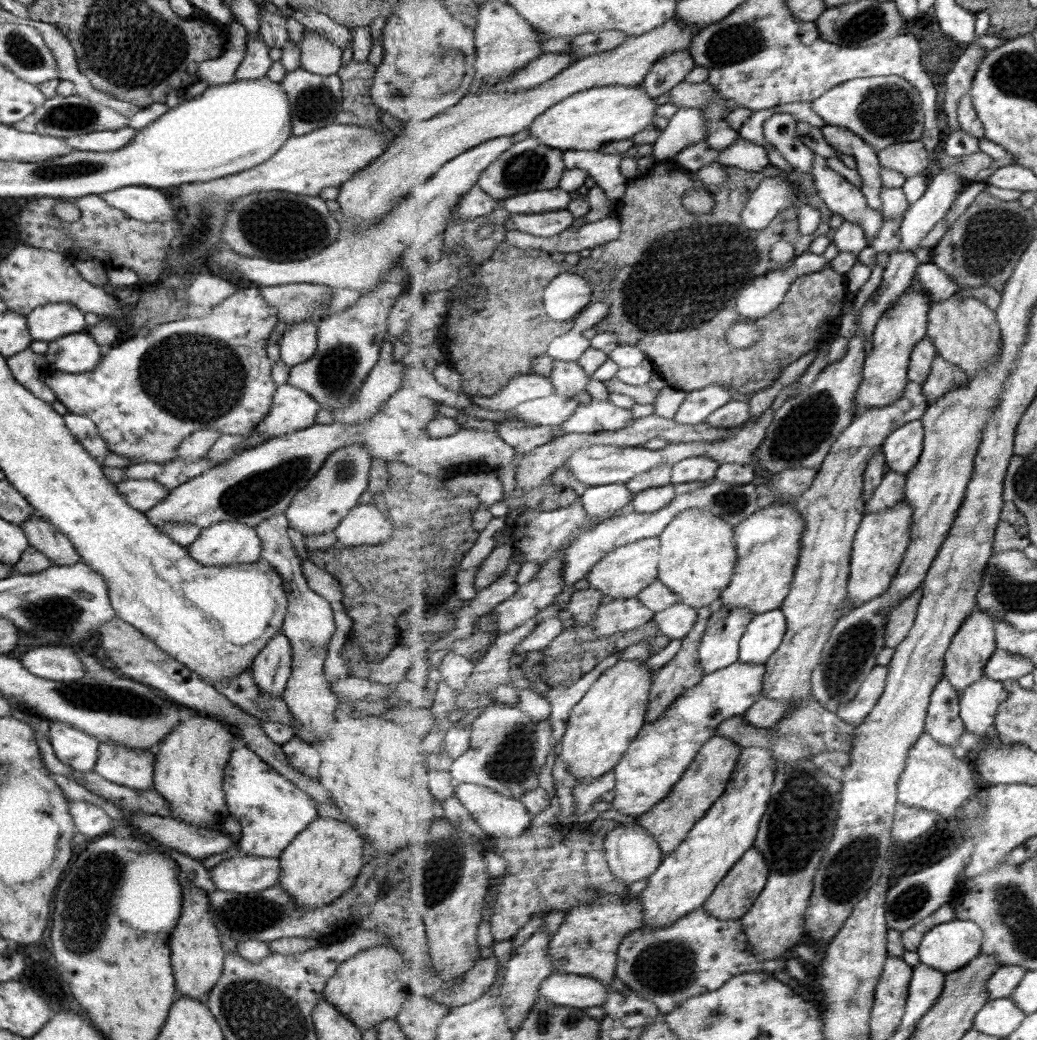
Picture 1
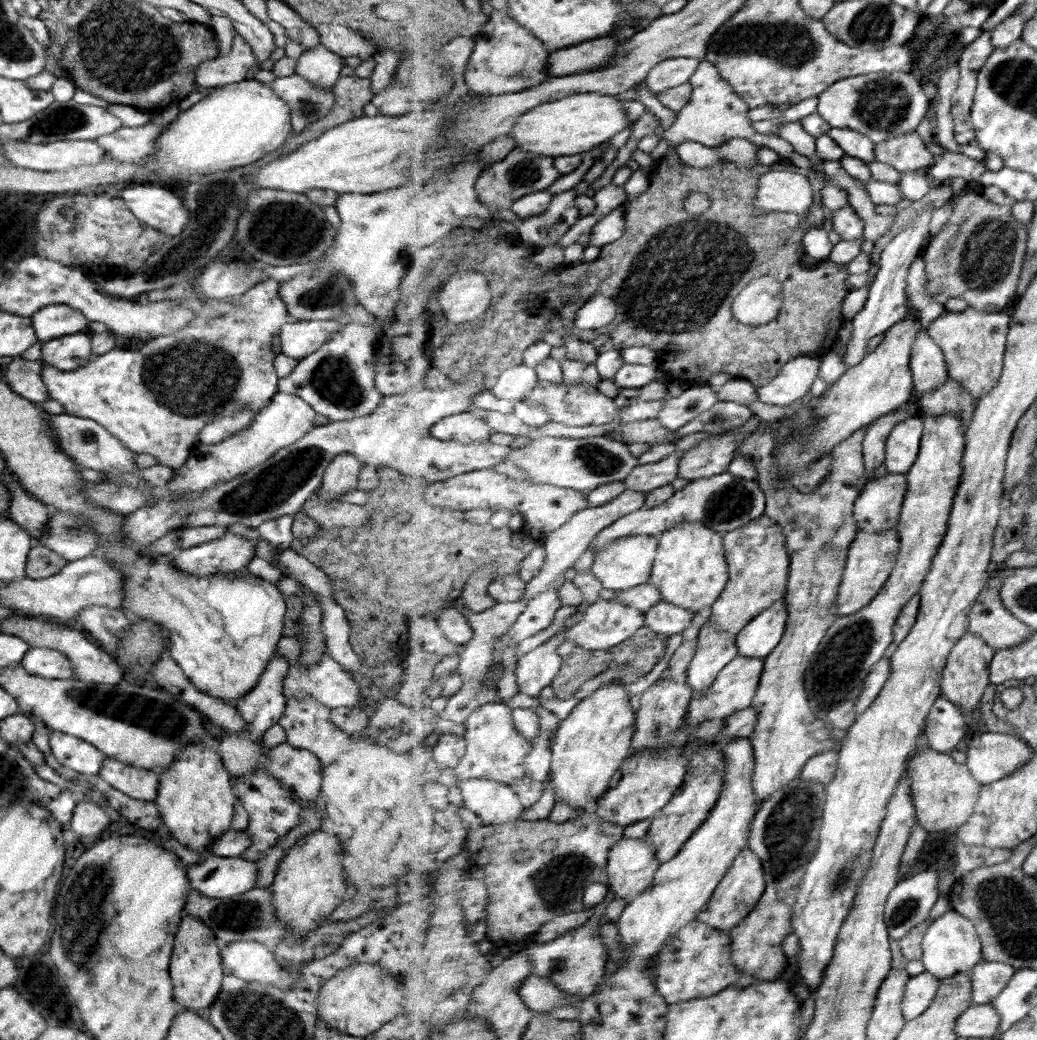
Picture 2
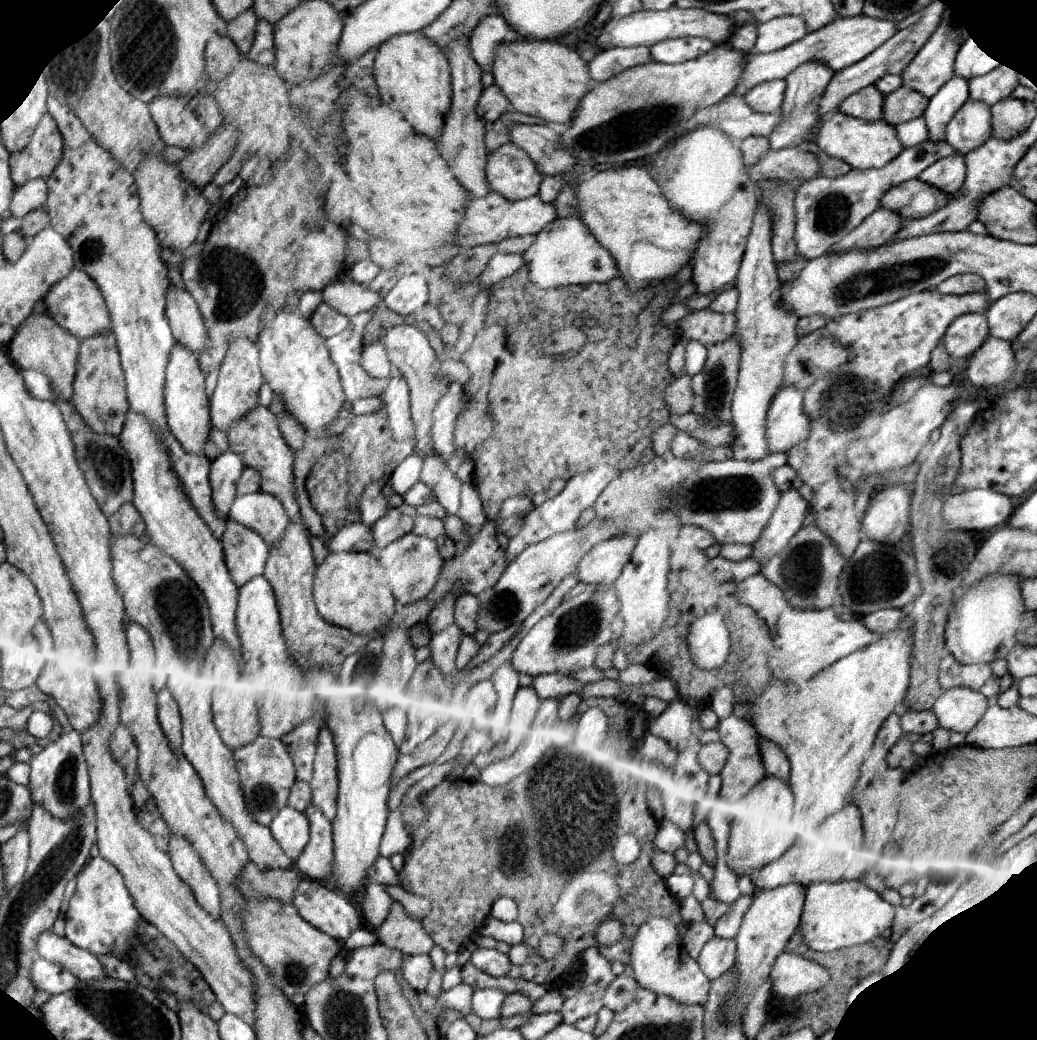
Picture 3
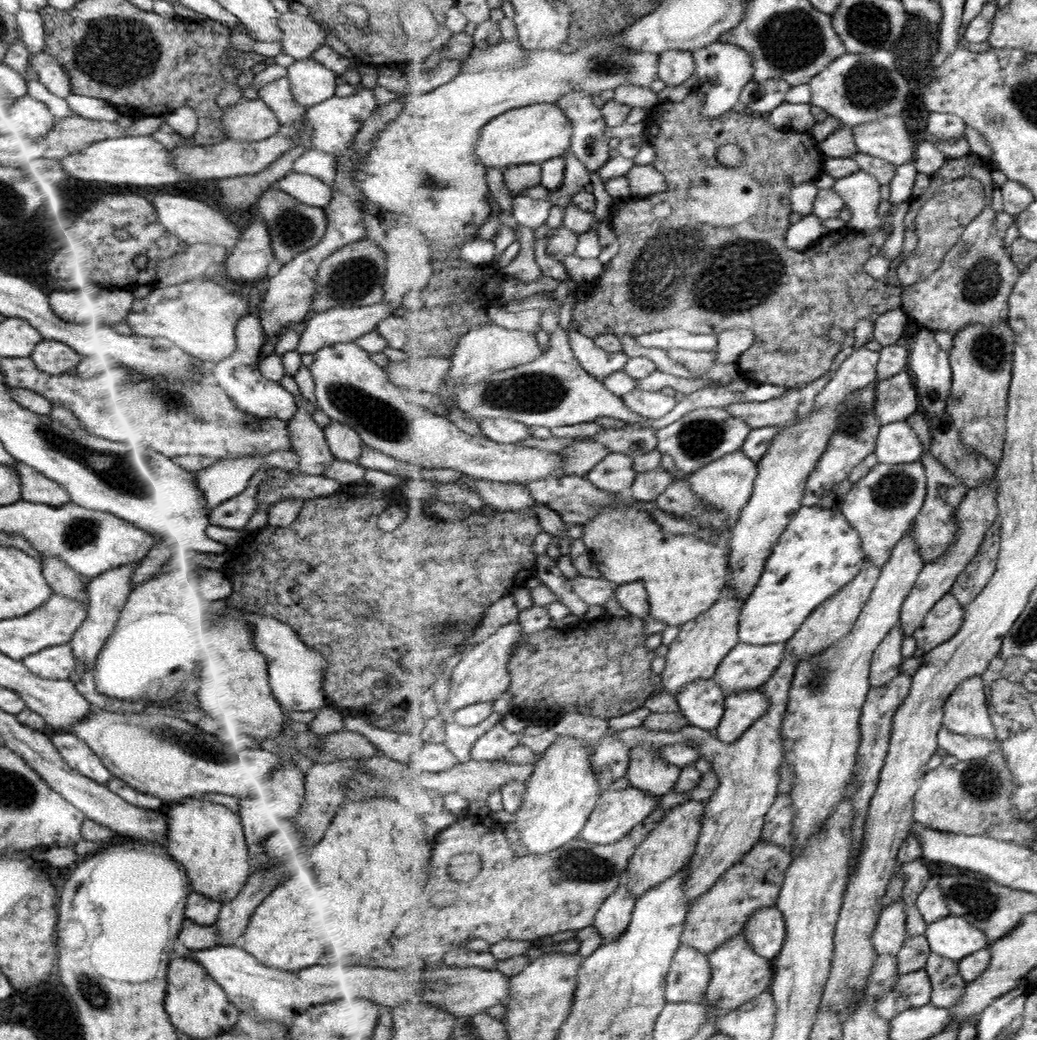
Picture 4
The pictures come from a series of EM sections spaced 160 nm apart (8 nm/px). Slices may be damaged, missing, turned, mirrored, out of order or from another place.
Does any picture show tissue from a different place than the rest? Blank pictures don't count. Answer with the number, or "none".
none

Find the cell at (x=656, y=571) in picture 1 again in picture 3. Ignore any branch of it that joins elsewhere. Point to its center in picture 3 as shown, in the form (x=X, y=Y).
(x=412, y=563)

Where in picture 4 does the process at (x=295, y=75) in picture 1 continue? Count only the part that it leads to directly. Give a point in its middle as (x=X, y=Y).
(x=276, y=95)

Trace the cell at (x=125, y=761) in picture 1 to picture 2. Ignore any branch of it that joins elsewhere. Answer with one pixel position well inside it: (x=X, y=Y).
(x=139, y=784)

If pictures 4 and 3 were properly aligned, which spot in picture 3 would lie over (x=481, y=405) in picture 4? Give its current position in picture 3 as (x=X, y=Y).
(x=614, y=577)

